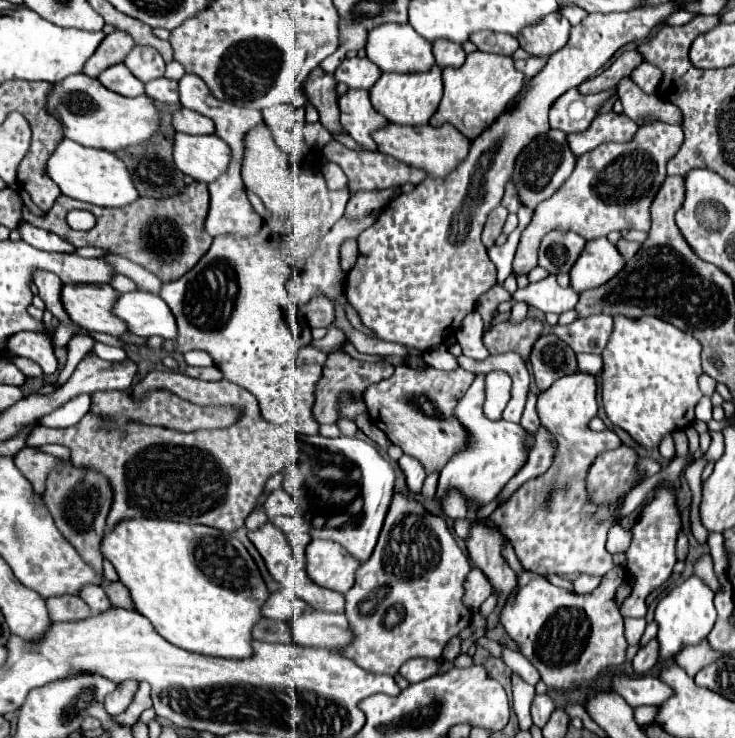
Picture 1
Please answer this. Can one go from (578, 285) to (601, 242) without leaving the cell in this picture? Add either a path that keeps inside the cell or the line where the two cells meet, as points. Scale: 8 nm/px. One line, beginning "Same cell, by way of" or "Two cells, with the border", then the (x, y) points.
Same cell, by way of (586, 277)

